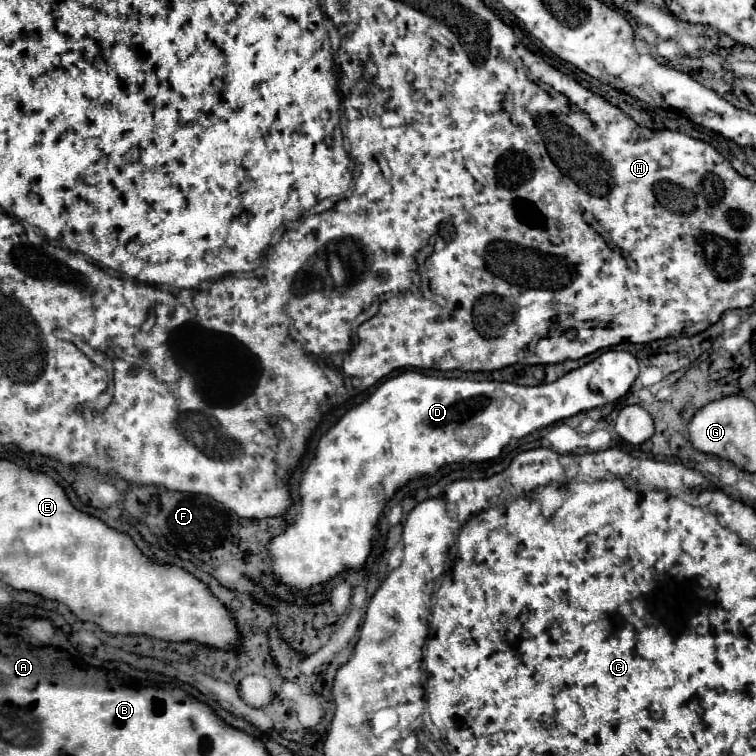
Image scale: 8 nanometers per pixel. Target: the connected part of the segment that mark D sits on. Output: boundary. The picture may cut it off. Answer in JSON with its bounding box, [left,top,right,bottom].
[270,349,638,593]

